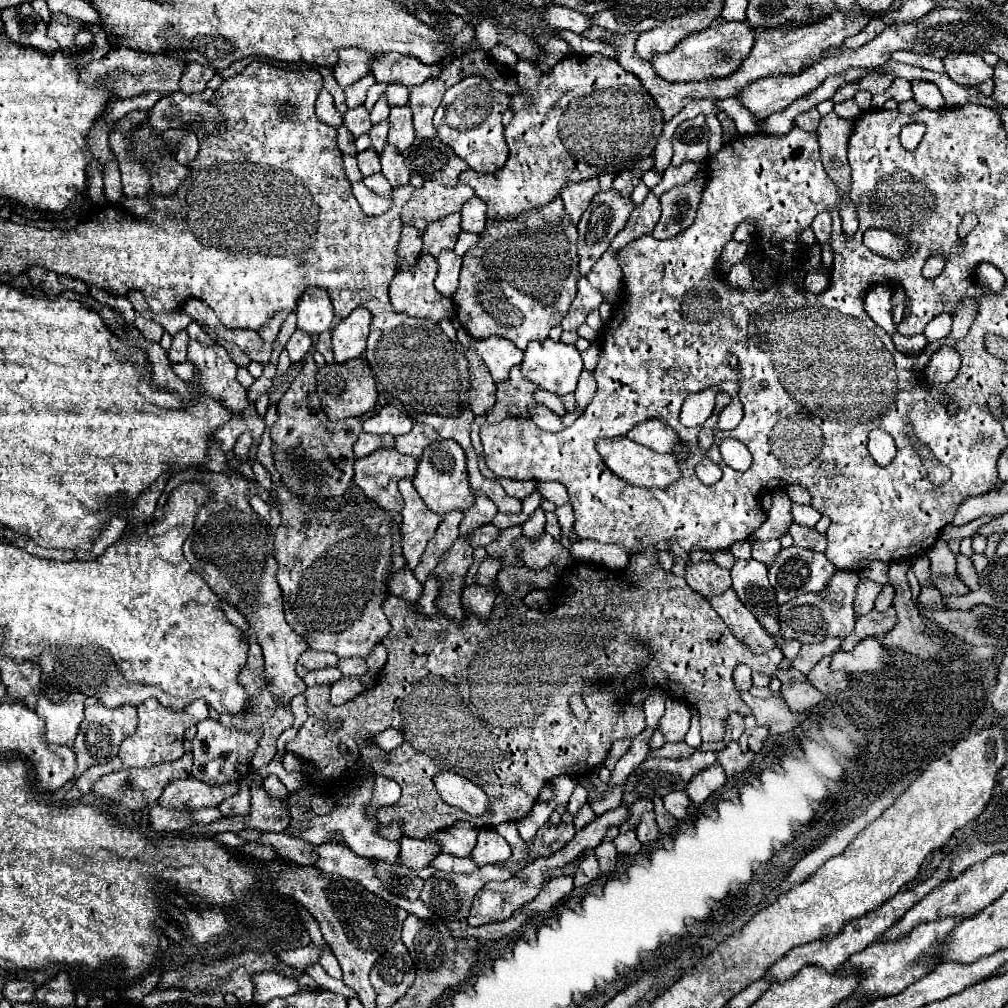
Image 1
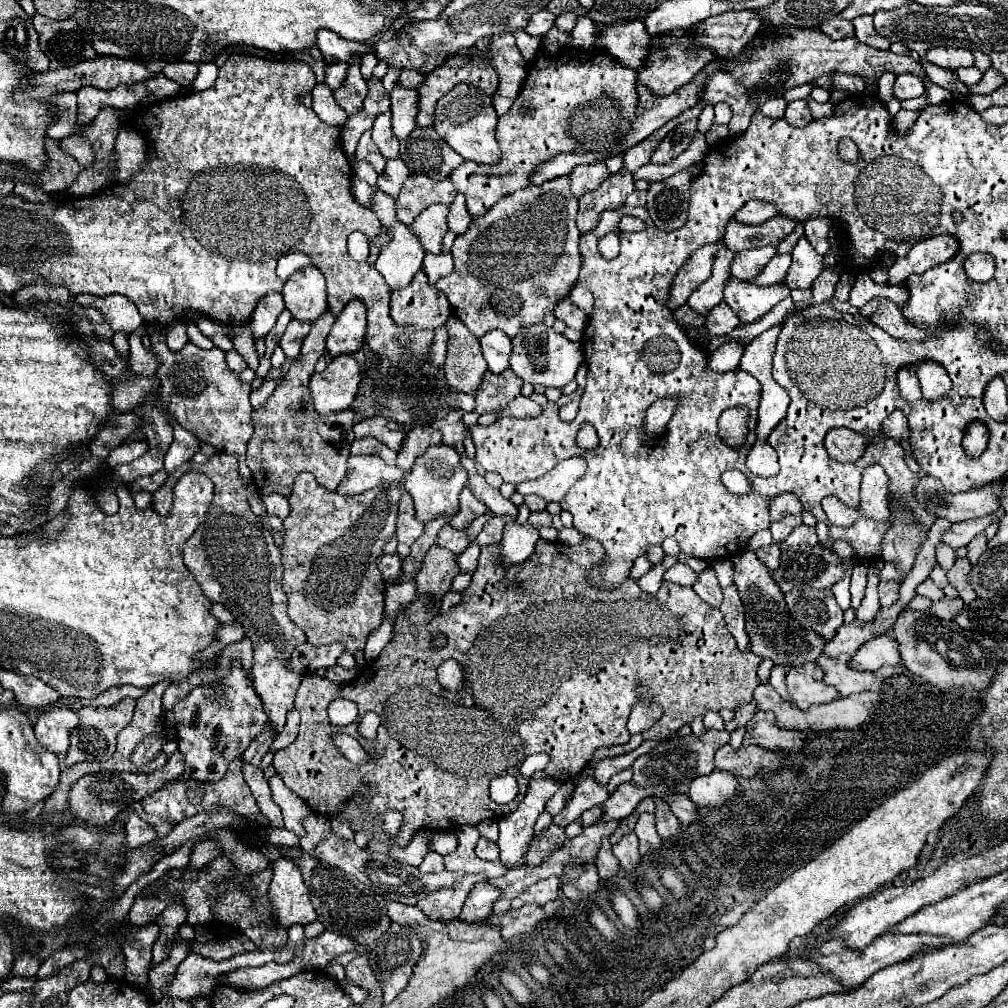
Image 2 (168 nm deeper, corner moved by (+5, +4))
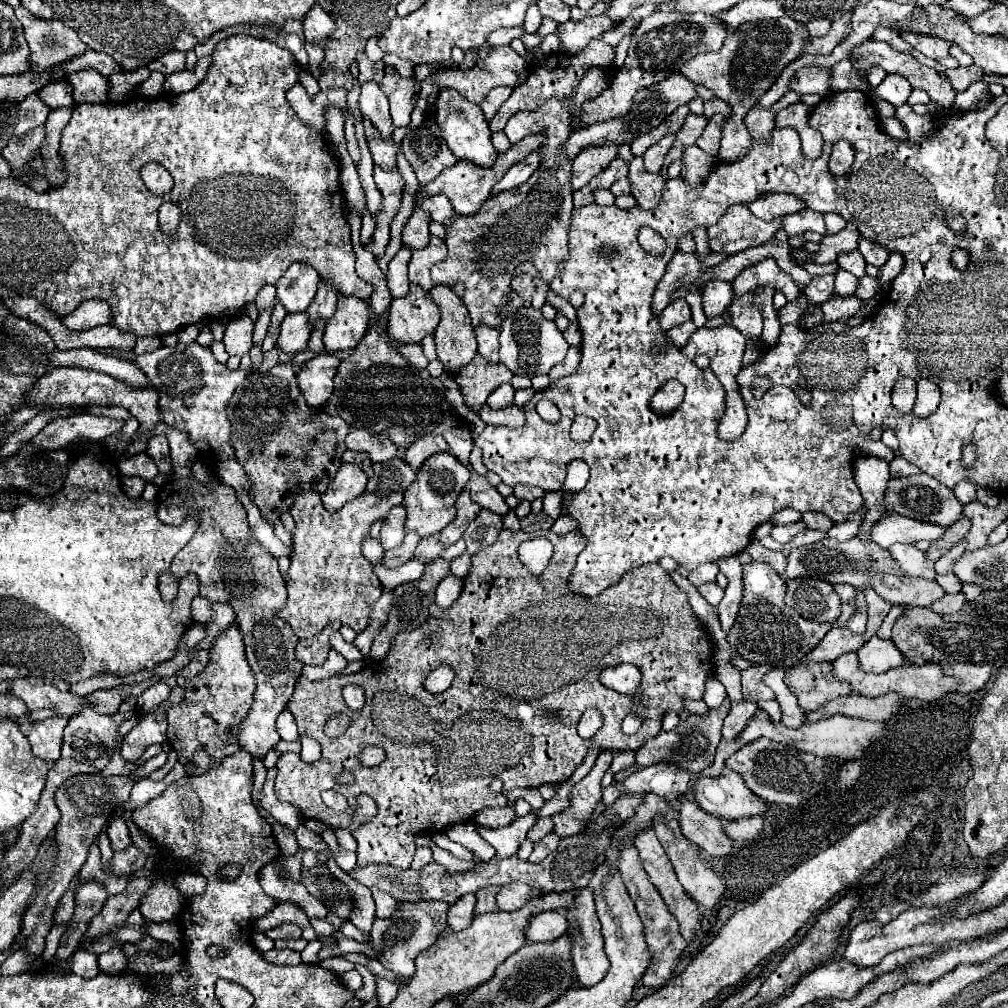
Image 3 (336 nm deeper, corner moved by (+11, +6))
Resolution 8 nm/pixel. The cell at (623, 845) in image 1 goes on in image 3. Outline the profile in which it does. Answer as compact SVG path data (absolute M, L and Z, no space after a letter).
M631 844L631 846L625 846L625 848L621 850L621 856L619 856L619 872L621 872L621 876L623 876L623 882L625 882L625 886L627 886L627 892L629 892L631 900L635 902L637 914L639 914L639 918L641 918L641 922L643 922L645 942L647 942L647 950L649 950L649 954L651 954L649 968L647 968L647 972L643 974L643 980L641 980L641 982L643 982L643 986L653 986L653 988L663 986L663 984L669 980L669 976L671 976L671 972L673 972L673 968L675 968L675 964L677 964L677 958L679 958L679 954L683 952L683 948L687 946L687 942L685 942L683 936L679 934L679 924L677 924L677 920L673 918L673 914L667 910L667 906L665 906L663 898L659 896L657 888L649 882L645 870L643 870L643 866L641 866L637 848L635 848L633 844Z

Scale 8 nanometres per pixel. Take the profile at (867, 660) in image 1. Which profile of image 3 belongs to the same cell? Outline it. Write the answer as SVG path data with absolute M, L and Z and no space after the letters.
M873 636L869 642L865 642L857 650L857 654L859 654L859 668L863 672L879 674L905 664L905 658L897 650L897 646L891 640L881 640L879 636Z

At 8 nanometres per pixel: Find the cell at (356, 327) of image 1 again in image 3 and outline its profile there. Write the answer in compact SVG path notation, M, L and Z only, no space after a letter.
M339 296L337 310L331 320L325 324L323 344L327 352L341 352L351 350L359 344L363 334L369 328L371 310L367 302L355 296Z

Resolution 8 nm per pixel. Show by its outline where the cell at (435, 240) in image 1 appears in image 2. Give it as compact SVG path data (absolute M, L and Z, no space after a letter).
M433 204L413 220L409 230L419 238L423 248L431 254L441 252L441 240L447 232L447 212L445 204Z

